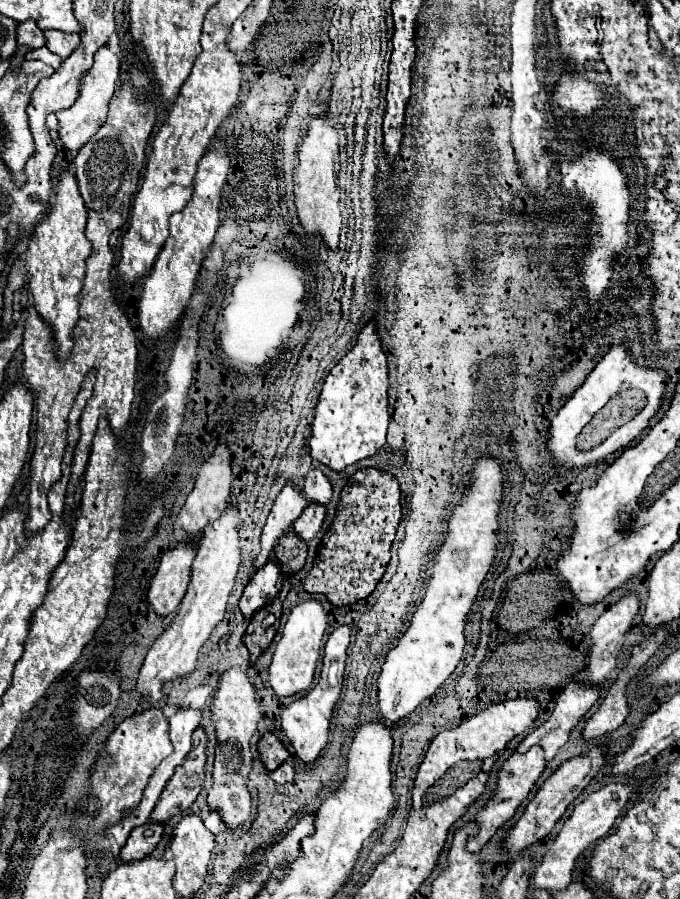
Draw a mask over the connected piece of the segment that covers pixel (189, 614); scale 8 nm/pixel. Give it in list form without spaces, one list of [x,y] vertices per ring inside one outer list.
[[[228,505],[226,513],[212,521],[208,531],[198,541],[196,559],[192,563],[192,577],[188,583],[186,597],[182,599],[180,611],[174,617],[170,629],[166,629],[152,649],[148,651],[144,665],[140,669],[138,677],[138,691],[142,697],[150,697],[150,703],[158,703],[162,697],[162,685],[174,677],[186,675],[196,669],[196,659],[202,643],[208,639],[210,631],[222,621],[226,611],[226,601],[234,585],[236,571],[240,567],[240,543],[238,543],[238,527],[240,519],[236,517],[236,511]]]

